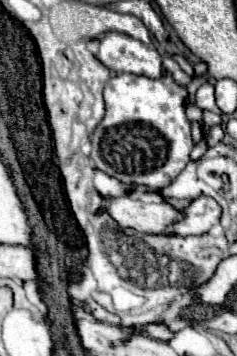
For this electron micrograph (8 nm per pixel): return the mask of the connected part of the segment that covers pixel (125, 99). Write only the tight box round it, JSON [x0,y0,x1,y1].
[92,70,192,190]

